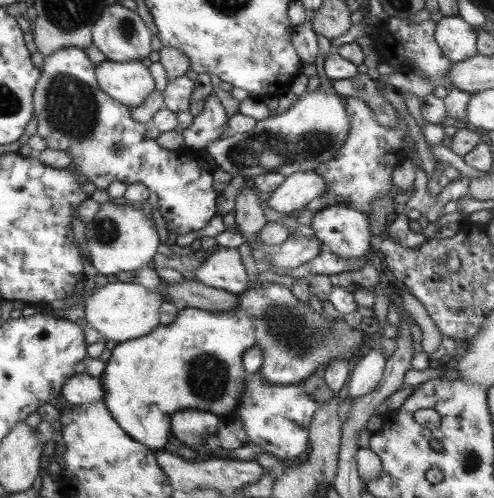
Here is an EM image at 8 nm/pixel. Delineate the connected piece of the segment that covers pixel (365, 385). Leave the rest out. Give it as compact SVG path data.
M369 349L357 364L353 366L347 382L347 394L351 398L369 394L383 378L383 369L385 369L385 358L379 351Z

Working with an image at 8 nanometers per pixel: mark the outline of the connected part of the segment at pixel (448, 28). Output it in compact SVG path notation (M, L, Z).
M457 14L436 17L434 39L443 56L451 63L467 61L478 54L474 29Z

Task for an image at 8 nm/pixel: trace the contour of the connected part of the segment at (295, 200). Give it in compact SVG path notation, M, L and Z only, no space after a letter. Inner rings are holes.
M315 171L294 172L285 176L283 182L262 204L267 204L278 215L303 210L308 202L327 190L325 186L325 179Z

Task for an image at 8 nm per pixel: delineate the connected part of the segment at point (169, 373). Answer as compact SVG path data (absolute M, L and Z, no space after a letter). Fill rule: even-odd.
M263 282L257 285L257 287L245 289L243 293L237 295L237 307L231 309L231 311L211 312L195 307L178 309L177 317L175 317L171 323L166 325L158 324L145 336L117 343L113 350L111 350L111 356L109 356L106 367L98 377L101 388L103 388L102 403L109 413L111 413L111 417L113 417L115 423L121 427L121 430L125 431L125 434L129 435L135 442L142 444L152 451L159 448L163 449L166 443L165 433L168 431L170 431L183 445L193 447L195 444L203 444L209 437L212 438L215 436L222 419L230 418L233 411L235 411L235 407L239 404L239 397L243 395L243 389L245 389L246 373L242 366L242 353L245 352L247 348L255 346L255 348L258 348L261 352L262 363L258 371L259 375L261 375L261 379L267 381L267 383L277 385L300 384L309 374L313 374L317 366L329 364L332 360L347 362L349 358L355 356L359 351L359 344L363 342L364 336L364 333L358 327L349 323L349 318L342 317L341 319L335 319L335 317L325 315L324 312L320 314L315 313L308 304L305 305L305 303L301 303L301 301L297 300L297 297L293 296L293 293L285 286L277 283Z

